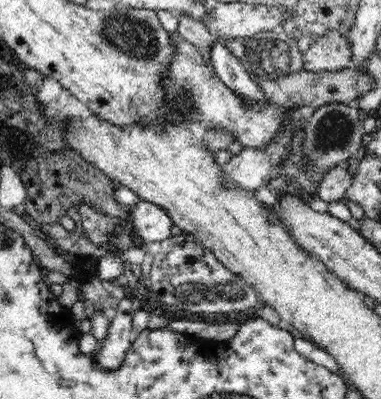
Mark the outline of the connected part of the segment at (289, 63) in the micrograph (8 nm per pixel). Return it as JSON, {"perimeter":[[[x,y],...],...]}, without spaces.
{"perimeter":[[[283,27],[263,31],[252,37],[224,37],[224,34],[221,33],[215,35],[215,41],[225,46],[256,80],[281,81],[285,77],[291,77],[291,75],[297,75],[297,73],[306,70],[304,53],[299,47],[297,37],[287,33]]]}

